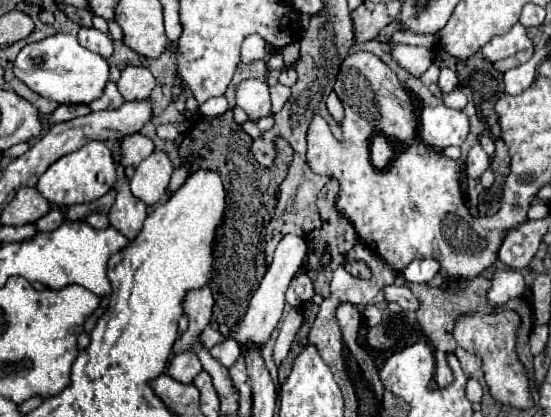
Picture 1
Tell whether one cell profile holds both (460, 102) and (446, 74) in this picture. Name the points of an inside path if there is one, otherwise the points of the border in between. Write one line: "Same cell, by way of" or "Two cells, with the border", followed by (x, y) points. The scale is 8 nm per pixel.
Two cells, with the border (443, 96), (446, 96), (447, 94), (461, 87)

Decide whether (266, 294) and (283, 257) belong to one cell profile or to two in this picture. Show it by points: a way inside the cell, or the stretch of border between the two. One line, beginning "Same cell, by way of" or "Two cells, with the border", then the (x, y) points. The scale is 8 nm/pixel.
Same cell, by way of (274, 275)

